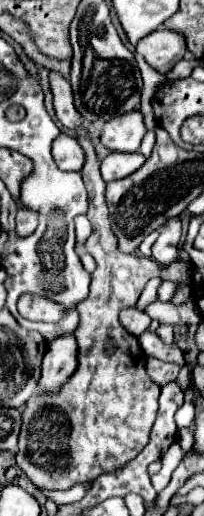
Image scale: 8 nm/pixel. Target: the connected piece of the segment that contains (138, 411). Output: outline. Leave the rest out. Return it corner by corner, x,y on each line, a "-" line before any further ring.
50,73
50,89
54,95
54,111
58,121
72,129
76,133
76,139
80,143
80,147
86,153
86,163
82,167
82,179
84,185
88,189
88,213
86,217
92,223
92,235
86,239
86,251
94,257
96,261
96,269
92,273
92,287
90,287
90,295
80,301
76,305
76,311
80,315
80,325
76,329
76,339
78,339
78,347
80,347
80,355
78,355
78,369
76,373
70,377
70,381
54,395
34,395
28,401
26,411
22,413
22,433
20,433
20,447
16,453
16,461
18,467
28,475
28,479
42,489
70,489
76,483
86,483
86,481
94,481
96,477
100,477
102,473
110,473
114,469
120,469
124,463
132,461
146,445
148,445
148,437
150,437
150,429
154,425
156,419
156,405
158,405
158,393
160,387
156,383
152,383
152,379
146,375
144,371
144,363
146,357
140,349
140,343
134,335
130,335
118,321
118,313
124,307
134,307
142,289
146,287
146,283
152,277
164,277
170,281
178,281
178,283
186,283
188,277
188,267
182,261
172,263
170,267
162,267
144,257
144,255
126,255
118,251
118,241
110,229
110,219
108,219
108,205
104,199
104,189
106,183
100,175
100,161
94,149
94,143
90,141
88,131
82,127
80,121
80,113
74,107
74,99
72,99
72,89
70,83
60,75
60,73

